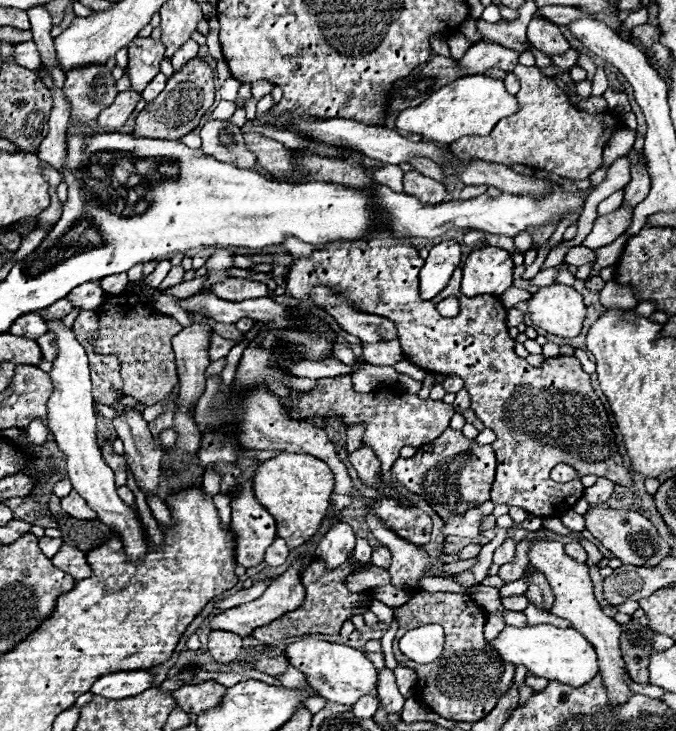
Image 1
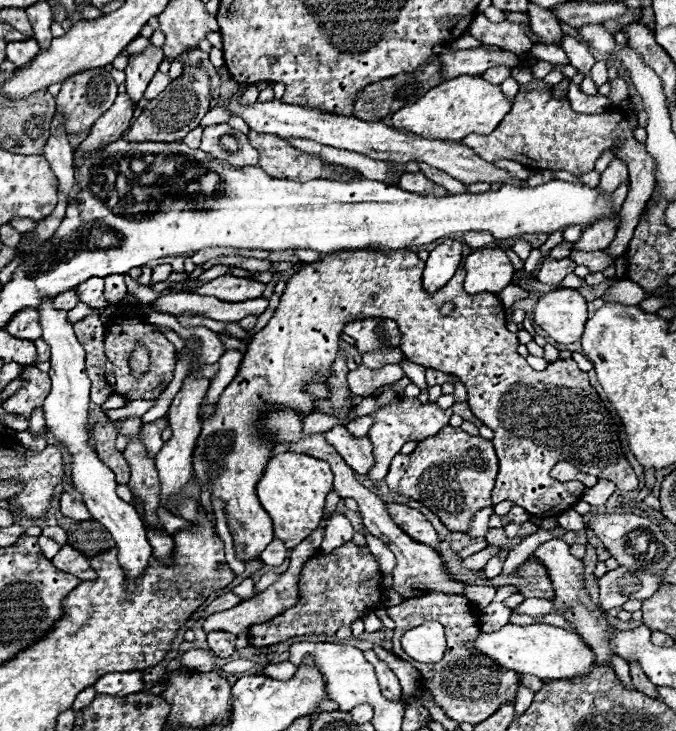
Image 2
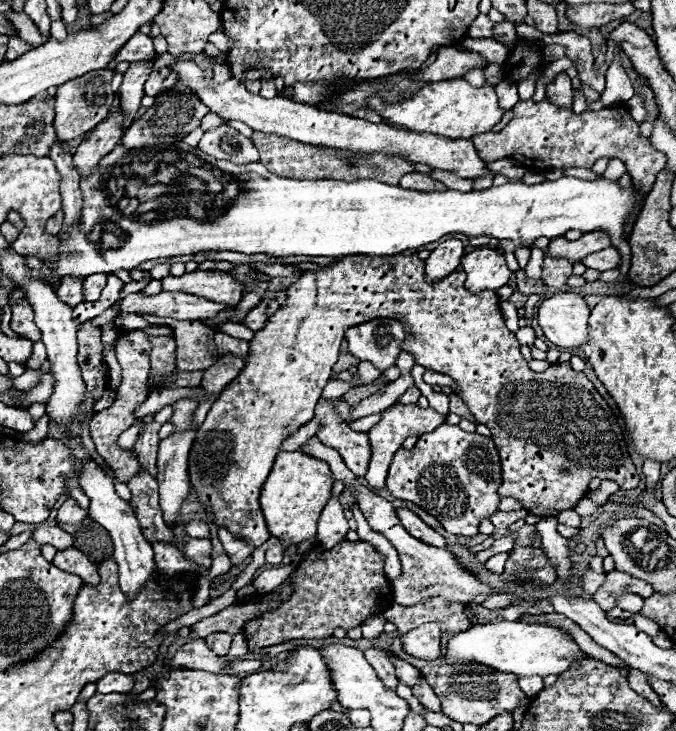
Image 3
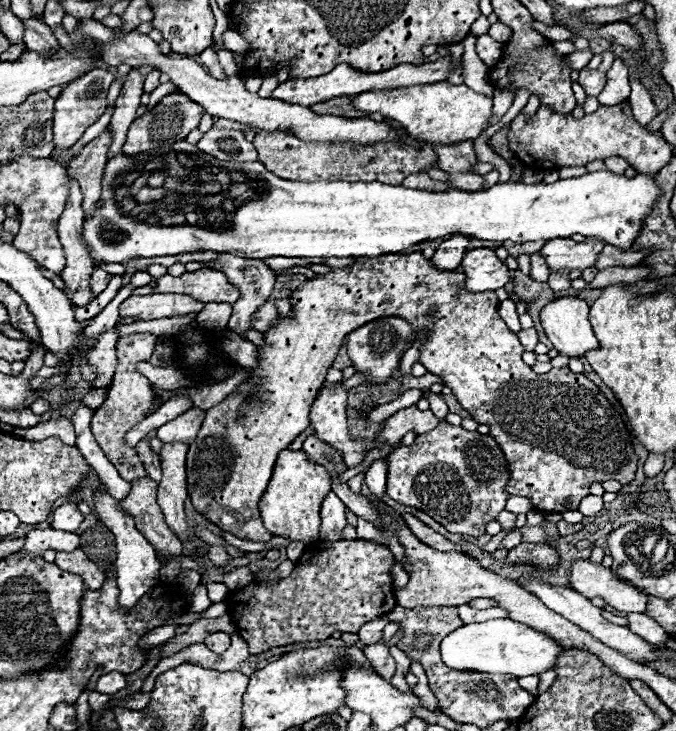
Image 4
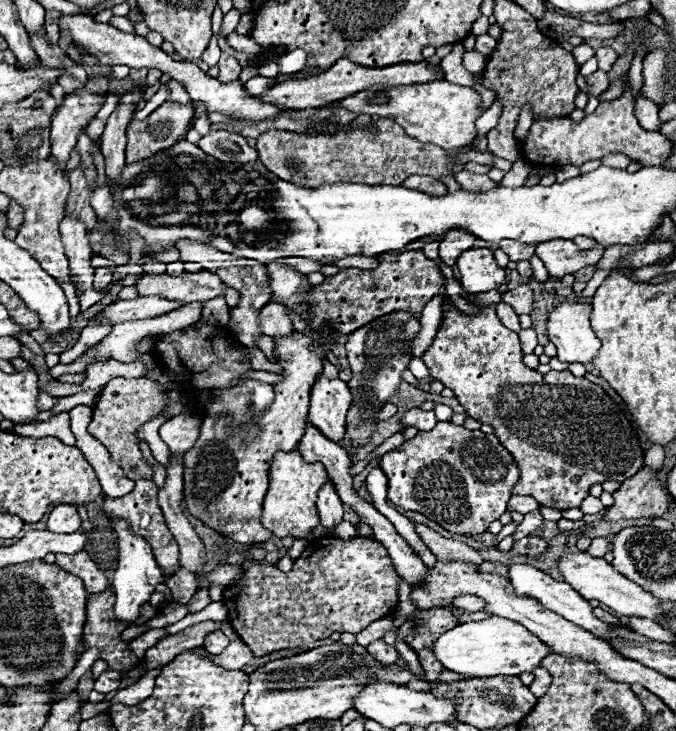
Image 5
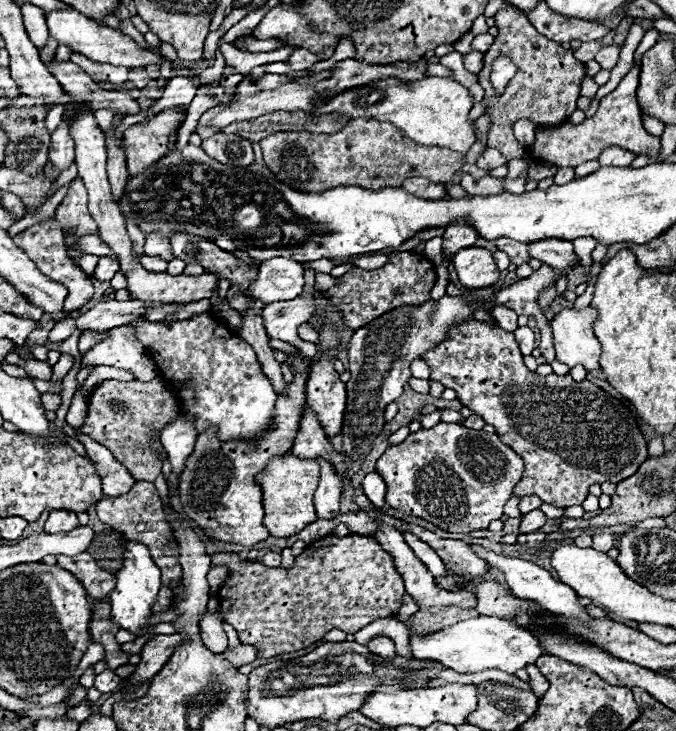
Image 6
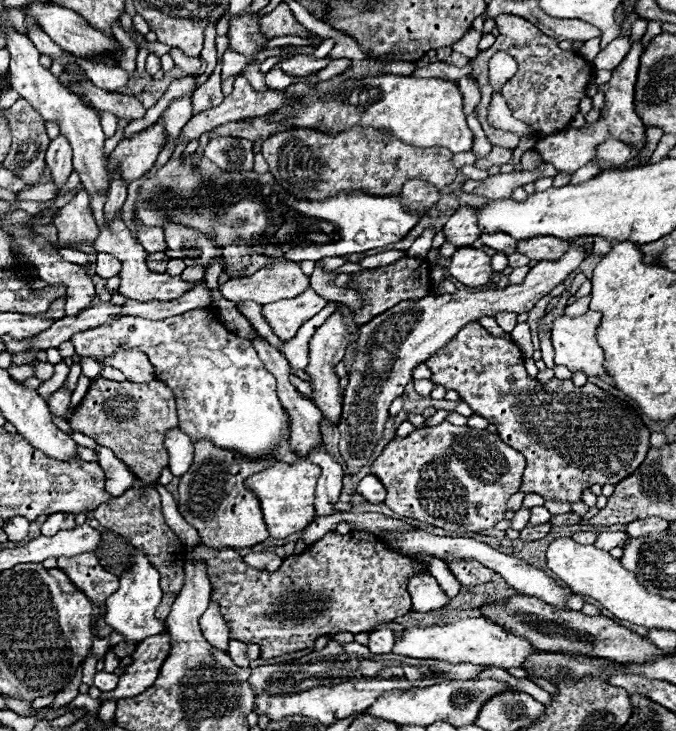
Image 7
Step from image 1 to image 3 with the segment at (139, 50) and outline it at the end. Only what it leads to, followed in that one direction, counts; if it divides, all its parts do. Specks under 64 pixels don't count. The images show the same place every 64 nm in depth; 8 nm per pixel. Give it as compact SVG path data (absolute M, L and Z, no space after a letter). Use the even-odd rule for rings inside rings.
M144 60L144 64L130 64L130 68L124 72L124 80L120 86L120 102L122 110L126 112L124 118L124 130L132 124L134 114L140 108L140 100L144 96L144 84L152 72L154 60Z

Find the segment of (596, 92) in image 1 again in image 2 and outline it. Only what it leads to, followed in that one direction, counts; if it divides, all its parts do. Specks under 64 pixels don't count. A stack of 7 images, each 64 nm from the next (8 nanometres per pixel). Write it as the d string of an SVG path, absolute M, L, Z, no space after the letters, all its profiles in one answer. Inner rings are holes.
M596 62L590 70L590 76L592 80L596 82L596 86L602 86L608 82L608 74L606 74L606 62Z

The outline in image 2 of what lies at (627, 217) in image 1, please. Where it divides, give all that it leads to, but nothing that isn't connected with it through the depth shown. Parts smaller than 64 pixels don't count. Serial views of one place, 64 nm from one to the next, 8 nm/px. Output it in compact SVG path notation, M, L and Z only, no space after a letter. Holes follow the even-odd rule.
M616 216L616 220L598 220L596 224L592 224L592 228L588 228L582 234L582 238L574 244L572 250L582 250L582 252L606 250L610 246L610 242L614 240L618 226L620 226L618 216Z

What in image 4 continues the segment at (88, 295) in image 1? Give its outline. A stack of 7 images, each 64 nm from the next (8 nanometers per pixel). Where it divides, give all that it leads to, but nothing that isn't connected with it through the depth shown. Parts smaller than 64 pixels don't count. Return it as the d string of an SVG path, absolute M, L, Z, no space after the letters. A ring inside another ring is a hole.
M96 268L90 276L90 290L94 296L98 296L106 286L108 286L108 280L110 280L110 274L102 268Z

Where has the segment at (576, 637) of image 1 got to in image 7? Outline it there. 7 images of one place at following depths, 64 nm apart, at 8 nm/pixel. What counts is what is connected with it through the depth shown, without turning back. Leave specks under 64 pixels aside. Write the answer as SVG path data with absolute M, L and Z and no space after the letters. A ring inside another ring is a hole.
M480 616L480 618L464 618L454 624L446 626L420 626L420 628L406 628L402 640L396 640L394 654L402 654L408 658L420 658L420 660L444 660L450 664L476 664L476 666L498 666L504 670L520 668L528 656L536 654L536 650L530 640L524 636L516 636L508 630L504 630L500 624Z

